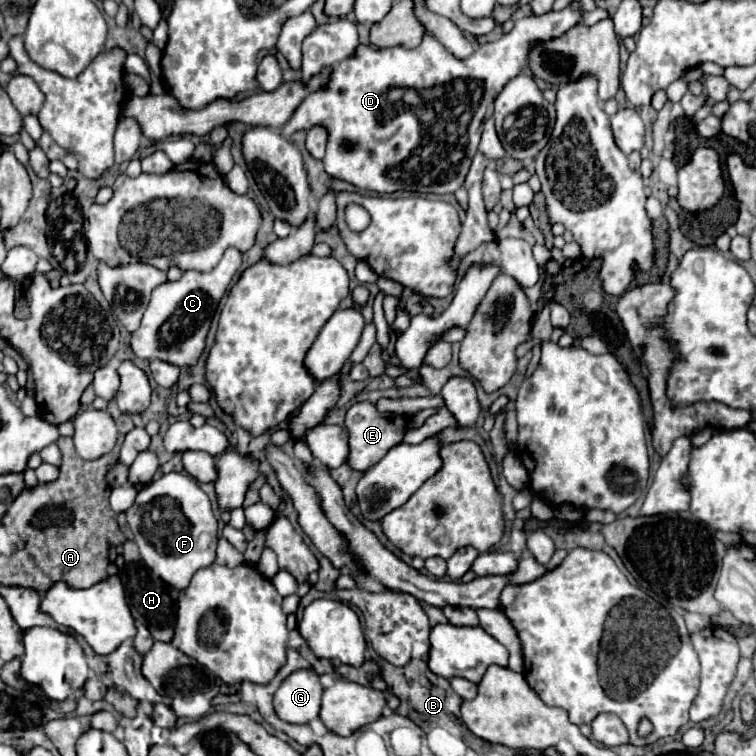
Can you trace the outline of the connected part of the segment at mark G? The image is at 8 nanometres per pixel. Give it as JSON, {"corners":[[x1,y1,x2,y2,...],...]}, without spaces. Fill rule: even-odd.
{"corners":[[297,670,275,692,277,716,289,724,309,724,319,718,323,686,313,670]]}

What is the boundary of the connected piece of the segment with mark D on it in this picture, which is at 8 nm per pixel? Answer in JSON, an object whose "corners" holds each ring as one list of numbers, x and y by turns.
{"corners":[[571,4,561,12,547,12,543,16,529,16,515,22,515,28,497,42,487,42,473,56,459,60,455,58,435,36,429,32,423,42,413,48,385,48,377,50,371,46,359,46,357,54,341,64,335,64,329,72,329,80,323,88,311,92,301,106,293,112,289,122,279,130,281,136,289,138,297,130,309,132,313,126,327,130,327,154,323,158,325,172,359,190,371,192,421,192,421,194,447,194,463,186,469,172,469,164,477,152,481,138,481,124,489,116,497,94,503,86,513,80,529,62,529,52,537,42,553,40,563,36,581,20,581,6]]}

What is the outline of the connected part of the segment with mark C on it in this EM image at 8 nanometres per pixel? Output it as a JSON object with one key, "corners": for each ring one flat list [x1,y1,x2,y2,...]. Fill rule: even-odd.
{"corners":[[225,252,223,260,211,272,189,270,177,282,165,282,153,290,151,302,143,314,139,330,131,334,131,348,139,358,165,360,175,366,193,366,205,350,205,336,217,302,229,288,233,274,241,266,239,252]]}

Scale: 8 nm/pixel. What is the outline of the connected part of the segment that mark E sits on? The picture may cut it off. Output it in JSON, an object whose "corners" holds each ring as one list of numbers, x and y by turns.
{"corners":[[357,402,347,410,345,428,349,430,349,448,351,448,347,464,351,468,365,472,373,464,377,464,395,444,399,444,405,438,405,434,415,428,415,424,413,424,413,420,405,418,403,414,389,414,389,412,381,414,375,404]]}

